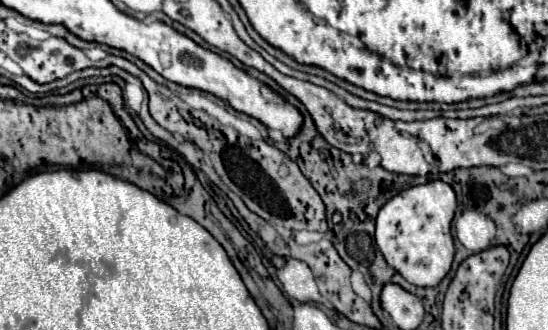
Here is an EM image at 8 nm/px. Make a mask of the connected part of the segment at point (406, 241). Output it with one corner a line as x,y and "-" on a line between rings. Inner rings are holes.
428,181
410,187
392,197
376,217
376,245
386,263
396,269
408,283
418,287
434,287
450,271
454,259
454,239
450,223
458,201
454,189
444,181

